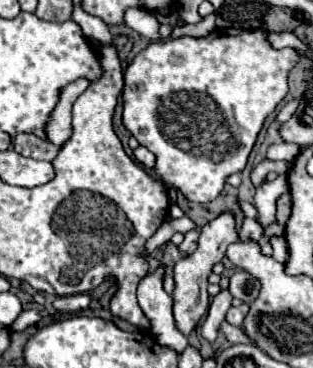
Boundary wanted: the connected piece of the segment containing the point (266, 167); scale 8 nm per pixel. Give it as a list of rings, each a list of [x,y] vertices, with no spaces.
[[[263,159],[253,171],[251,171],[251,179],[253,179],[253,183],[255,183],[255,187],[259,187],[261,185],[261,181],[263,181],[263,177],[269,173],[269,171],[275,171],[275,173],[279,173],[279,169],[285,173],[287,169],[289,169],[289,165],[291,163],[279,163],[279,161],[269,161],[269,159]]]

